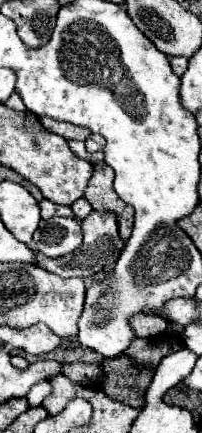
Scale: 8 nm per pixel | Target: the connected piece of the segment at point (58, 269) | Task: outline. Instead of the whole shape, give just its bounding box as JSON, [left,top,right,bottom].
[38,212,124,278]

